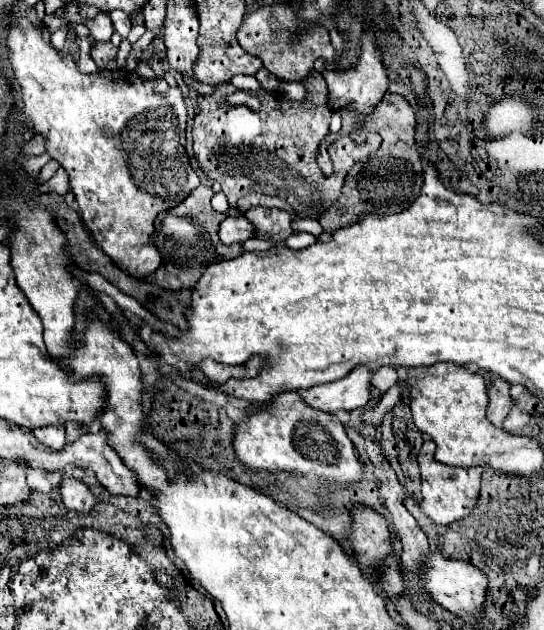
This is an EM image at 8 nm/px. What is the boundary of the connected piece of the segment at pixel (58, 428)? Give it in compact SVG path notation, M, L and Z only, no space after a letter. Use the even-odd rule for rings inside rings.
M64 424L42 426L42 428L36 428L36 430L32 430L32 432L34 432L34 436L36 436L42 444L46 444L46 446L50 446L50 448L54 448L54 450L60 450L60 448L66 444Z

